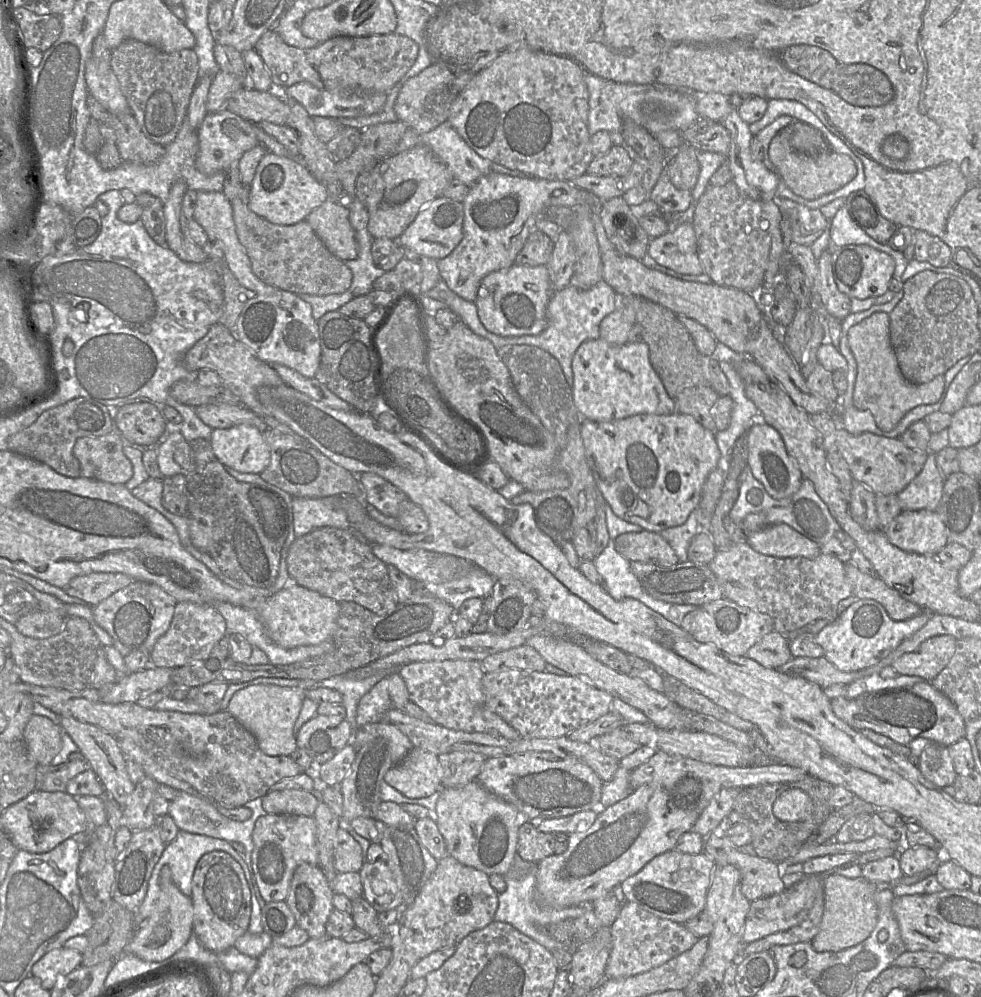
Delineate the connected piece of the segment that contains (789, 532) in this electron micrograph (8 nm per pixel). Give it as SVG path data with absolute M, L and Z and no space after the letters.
M784 523L765 526L759 531L748 534L746 538L753 550L767 556L812 559L821 554L817 543Z

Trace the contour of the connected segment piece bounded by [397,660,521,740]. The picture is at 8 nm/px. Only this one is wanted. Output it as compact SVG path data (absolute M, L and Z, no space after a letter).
M475 660L414 662L401 666L397 673L407 686L410 701L425 711L435 724L450 730L488 733L509 740L521 738L515 729L487 708L481 687L485 673L480 662Z

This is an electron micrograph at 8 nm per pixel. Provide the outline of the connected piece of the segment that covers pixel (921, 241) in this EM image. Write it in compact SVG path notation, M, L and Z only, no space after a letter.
M913 230L914 259L921 262L929 262L935 267L949 265L951 252L950 247L936 236L932 236L923 230Z

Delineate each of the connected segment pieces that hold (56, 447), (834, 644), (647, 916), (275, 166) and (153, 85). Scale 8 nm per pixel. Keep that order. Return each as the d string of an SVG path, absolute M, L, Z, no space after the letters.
M85 397L72 399L43 412L27 428L8 439L8 450L50 466L58 474L81 477L80 463L73 454L77 439L86 436L103 436L114 431L109 409L105 405Z
M858 599L835 622L824 627L815 636L815 641L823 649L824 658L835 668L843 672L860 671L878 664L887 657L905 639L921 629L932 614L930 611L923 611L905 621L895 621L879 602Z
M631 902L622 904L618 917L610 926L610 933L610 957L605 979L623 979L646 973L688 951L698 941L685 925L659 919Z
M267 152L260 160L249 186L249 209L277 225L293 225L306 221L307 216L329 198L326 186L319 182L299 157L284 157Z
M126 39L111 52L110 66L142 133L162 146L173 142L199 80L198 57L194 49L164 52L152 45Z

